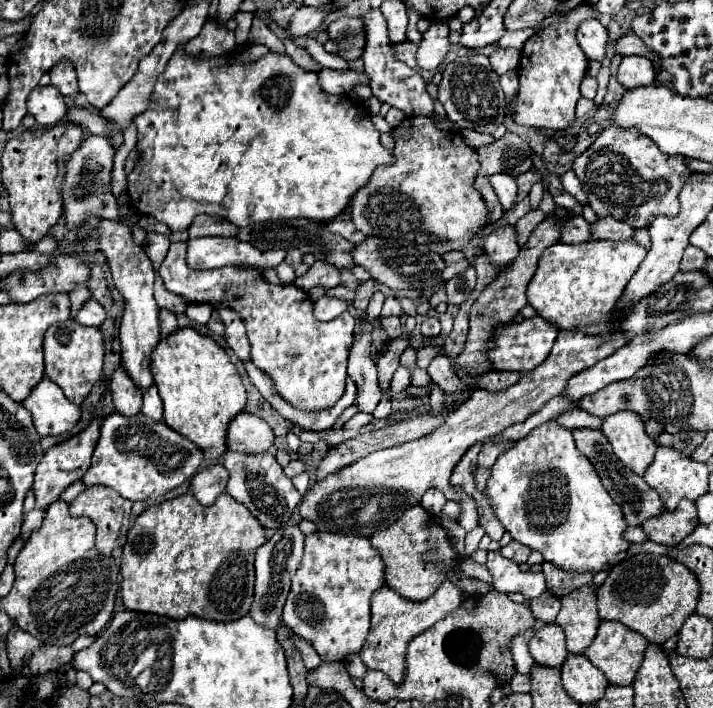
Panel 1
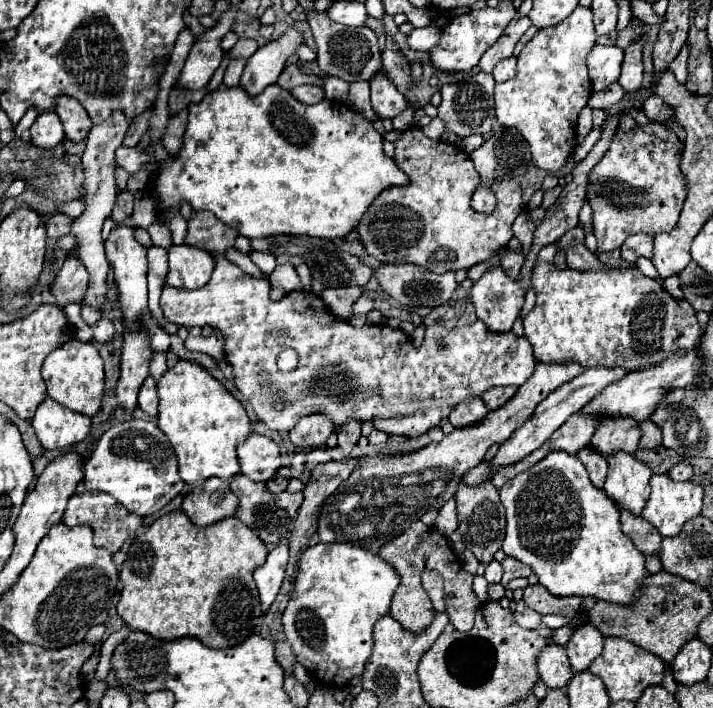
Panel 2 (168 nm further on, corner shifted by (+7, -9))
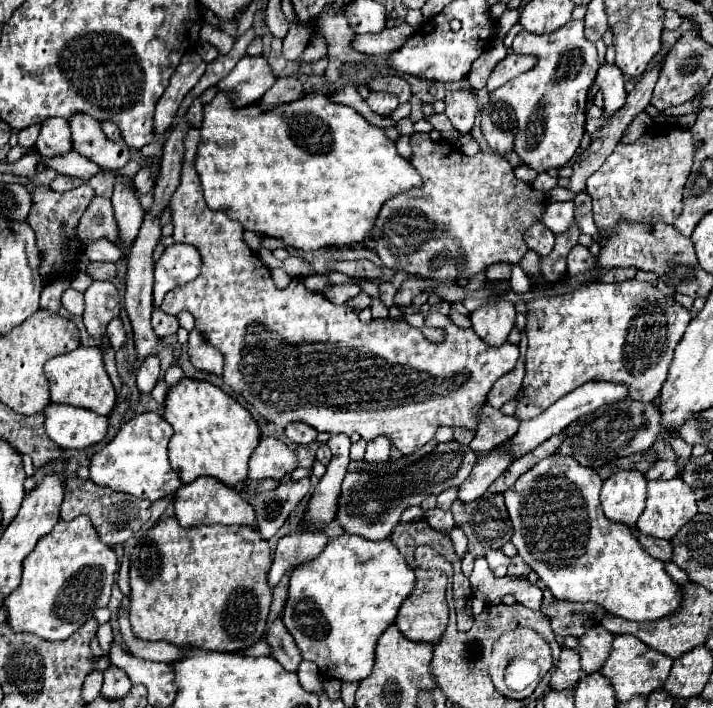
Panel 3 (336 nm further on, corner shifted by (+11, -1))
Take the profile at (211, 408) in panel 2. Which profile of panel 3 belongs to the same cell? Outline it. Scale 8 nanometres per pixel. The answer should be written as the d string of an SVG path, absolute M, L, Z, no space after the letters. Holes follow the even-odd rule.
M181 379L167 393L163 417L175 429L169 441L169 463L183 483L193 483L197 477L213 477L227 487L237 487L247 479L247 463L261 441L261 431L253 415L233 397L211 383Z

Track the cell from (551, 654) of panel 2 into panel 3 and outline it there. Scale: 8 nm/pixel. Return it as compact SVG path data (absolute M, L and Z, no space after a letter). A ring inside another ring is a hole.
M563 647L561 651L561 659L559 665L555 669L555 673L551 675L551 689L563 691L563 689L575 689L577 681L583 677L583 669L579 663L579 653L573 649Z

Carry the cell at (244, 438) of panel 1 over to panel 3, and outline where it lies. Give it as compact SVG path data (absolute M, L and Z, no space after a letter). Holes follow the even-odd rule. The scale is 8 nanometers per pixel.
M263 437L249 459L249 479L277 479L297 469L297 455L283 441Z

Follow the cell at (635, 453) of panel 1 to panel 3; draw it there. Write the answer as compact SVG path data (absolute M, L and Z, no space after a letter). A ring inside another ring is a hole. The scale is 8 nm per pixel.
M617 471L603 481L601 507L605 517L627 527L635 527L637 517L645 509L645 485L647 481L643 473L637 471Z

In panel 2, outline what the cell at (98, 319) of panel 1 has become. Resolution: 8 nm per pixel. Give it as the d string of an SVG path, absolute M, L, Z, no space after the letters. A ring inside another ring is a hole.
M99 319L95 325L91 325L93 329L93 339L99 343L105 343L113 337L113 323L109 319Z

